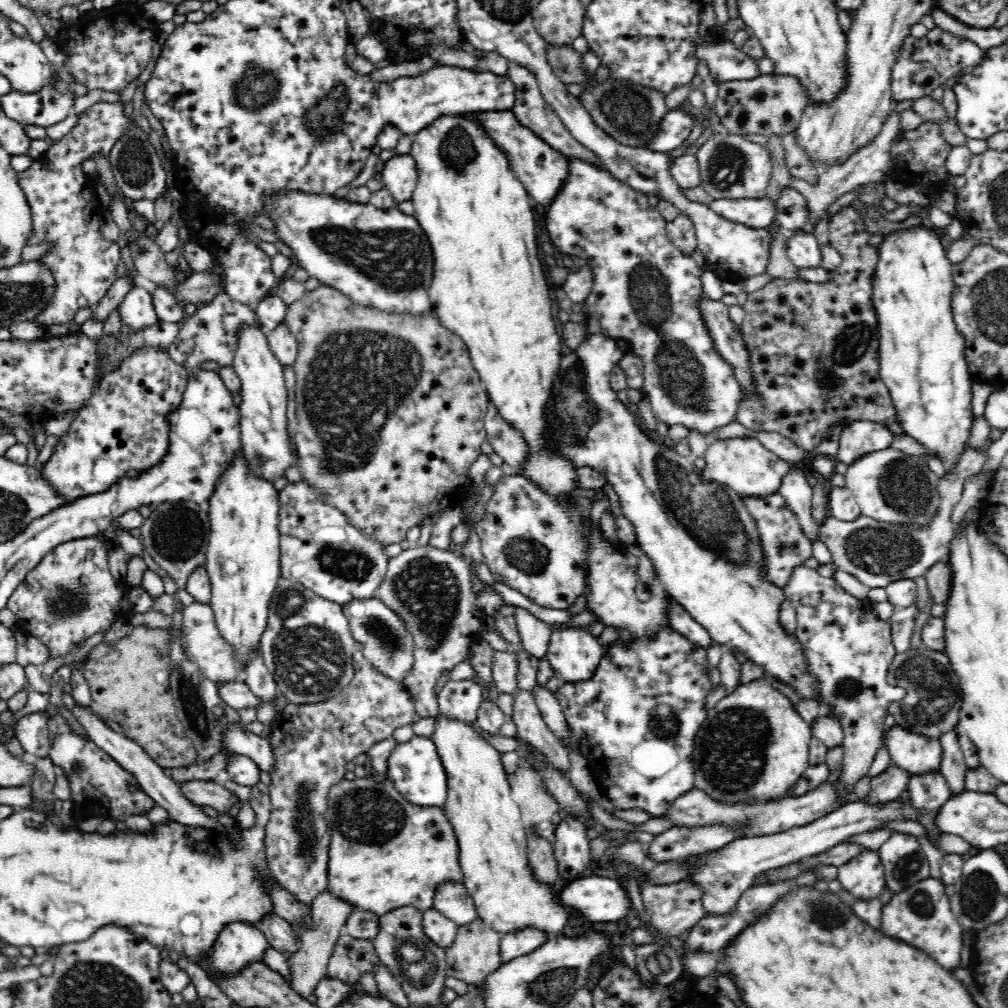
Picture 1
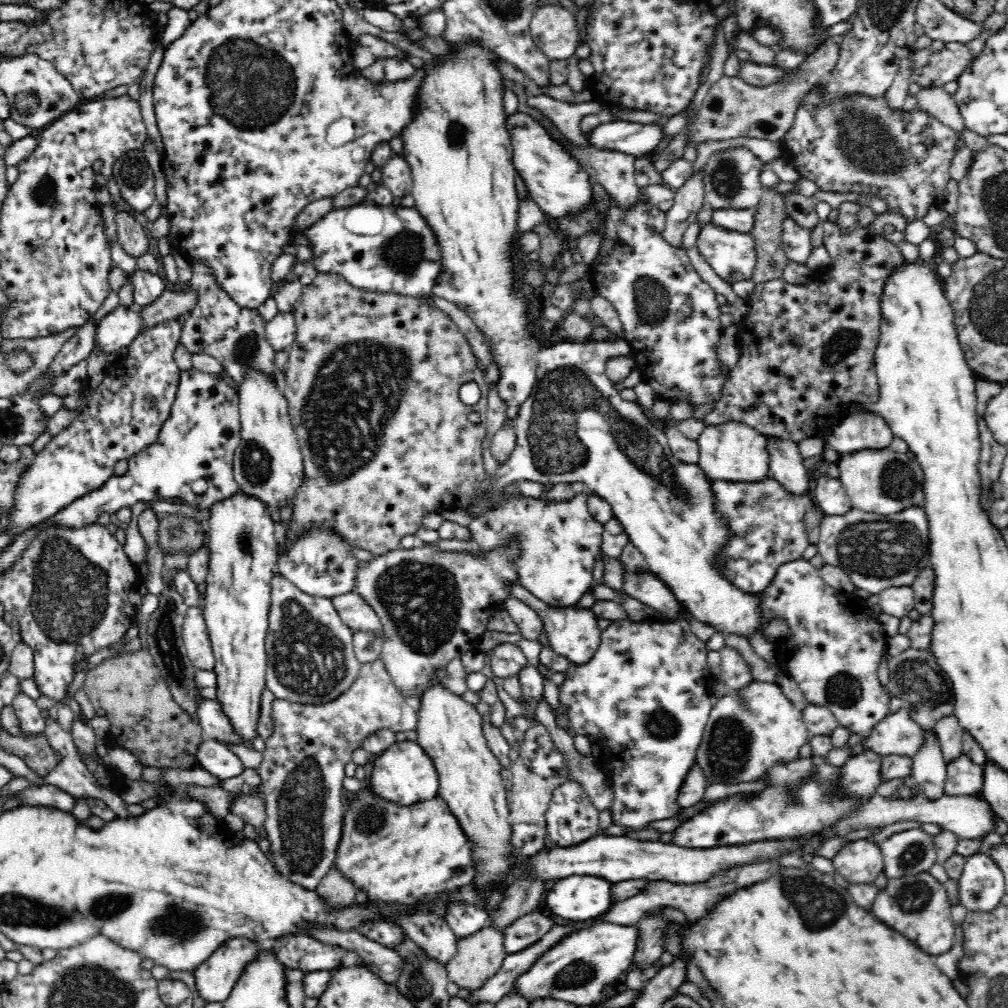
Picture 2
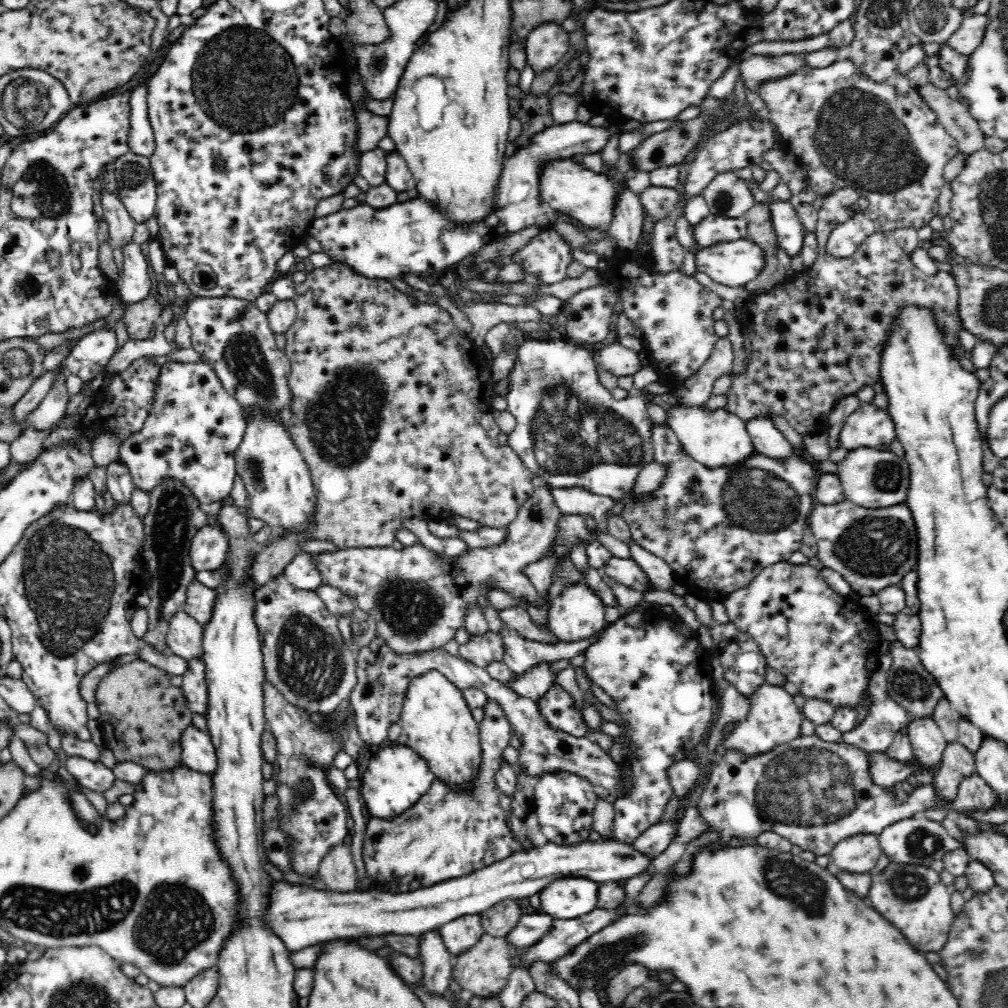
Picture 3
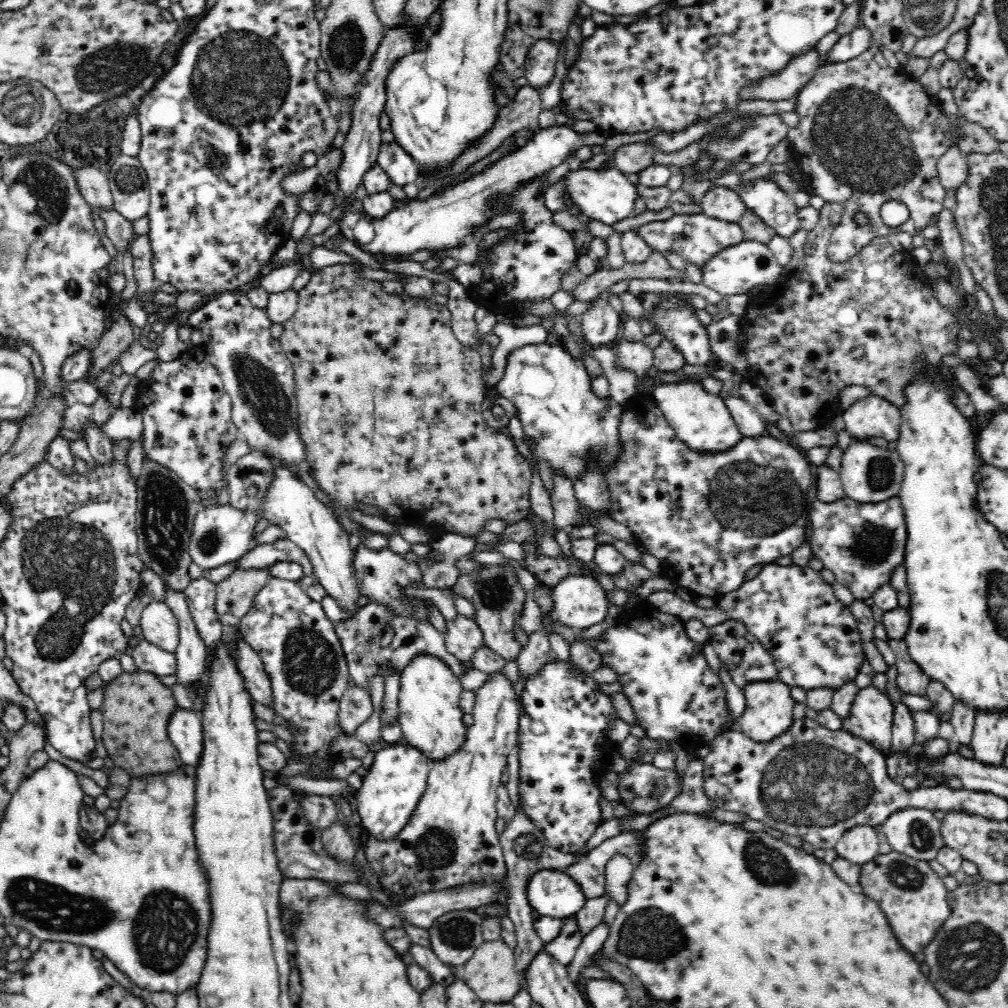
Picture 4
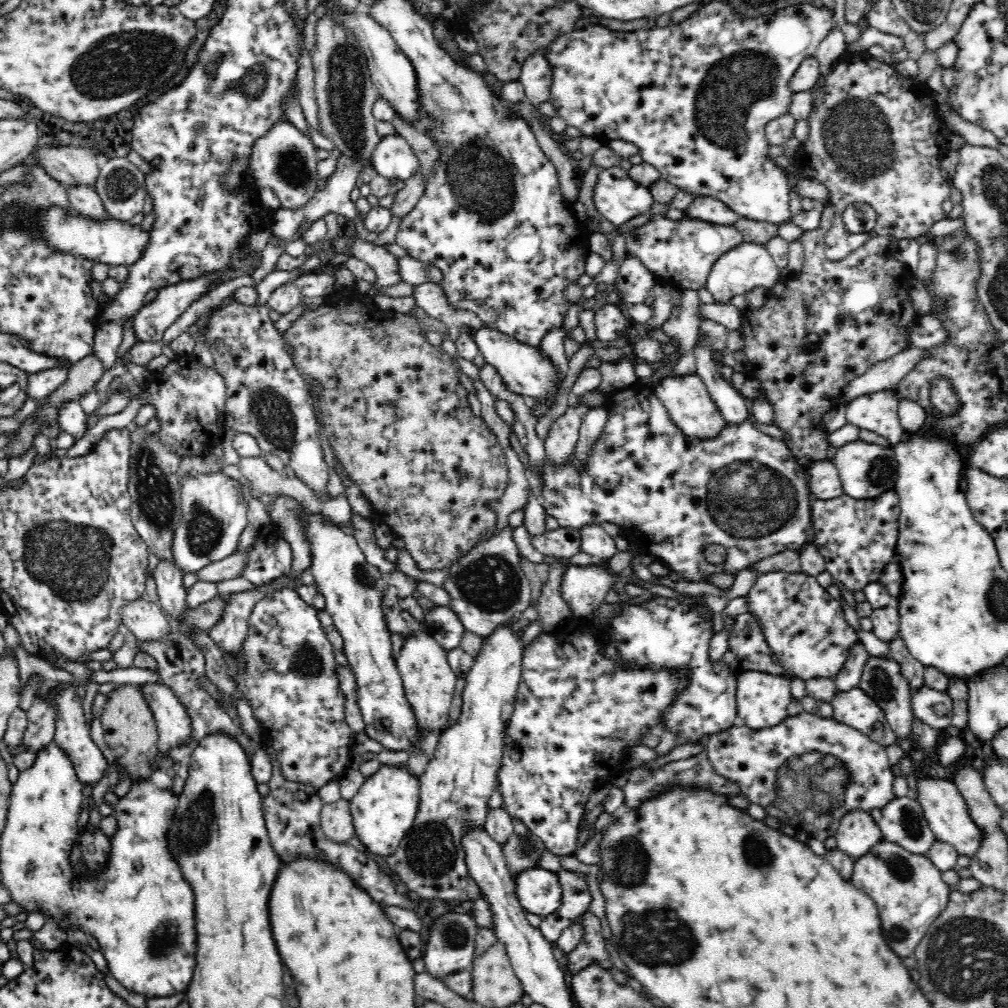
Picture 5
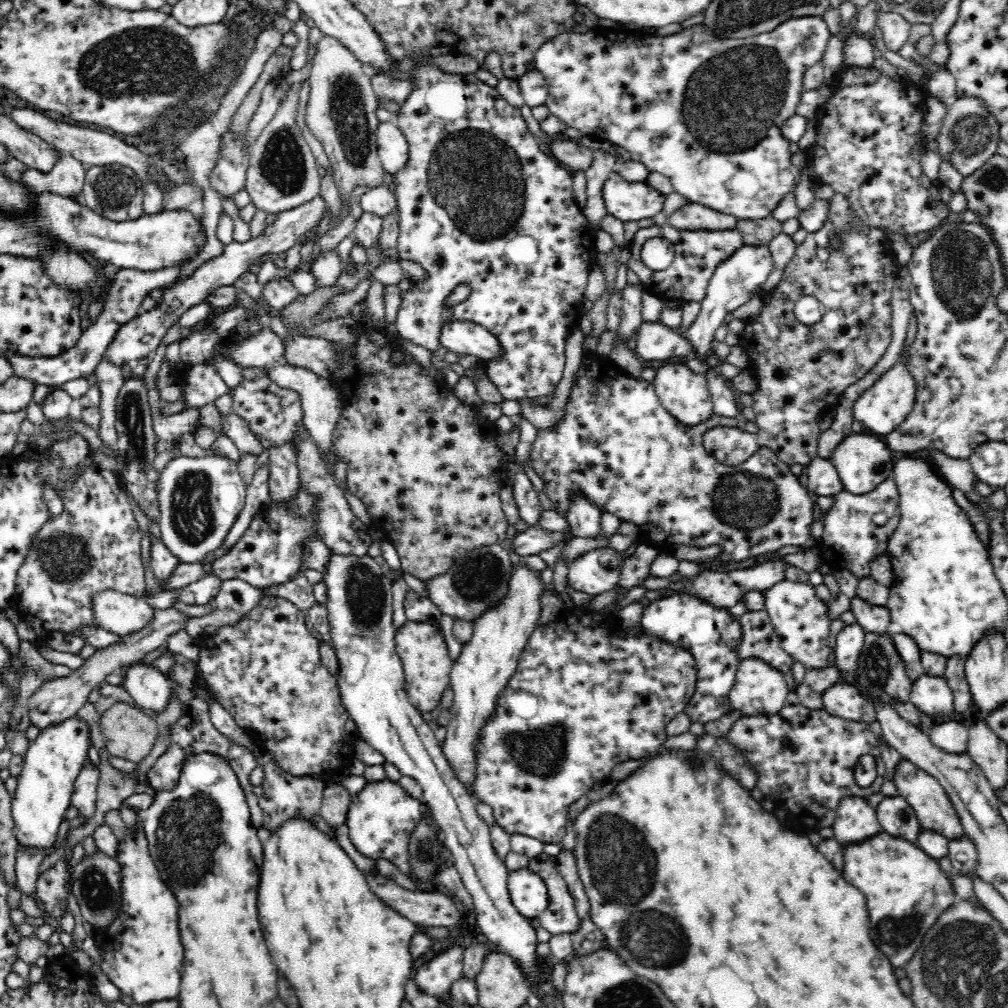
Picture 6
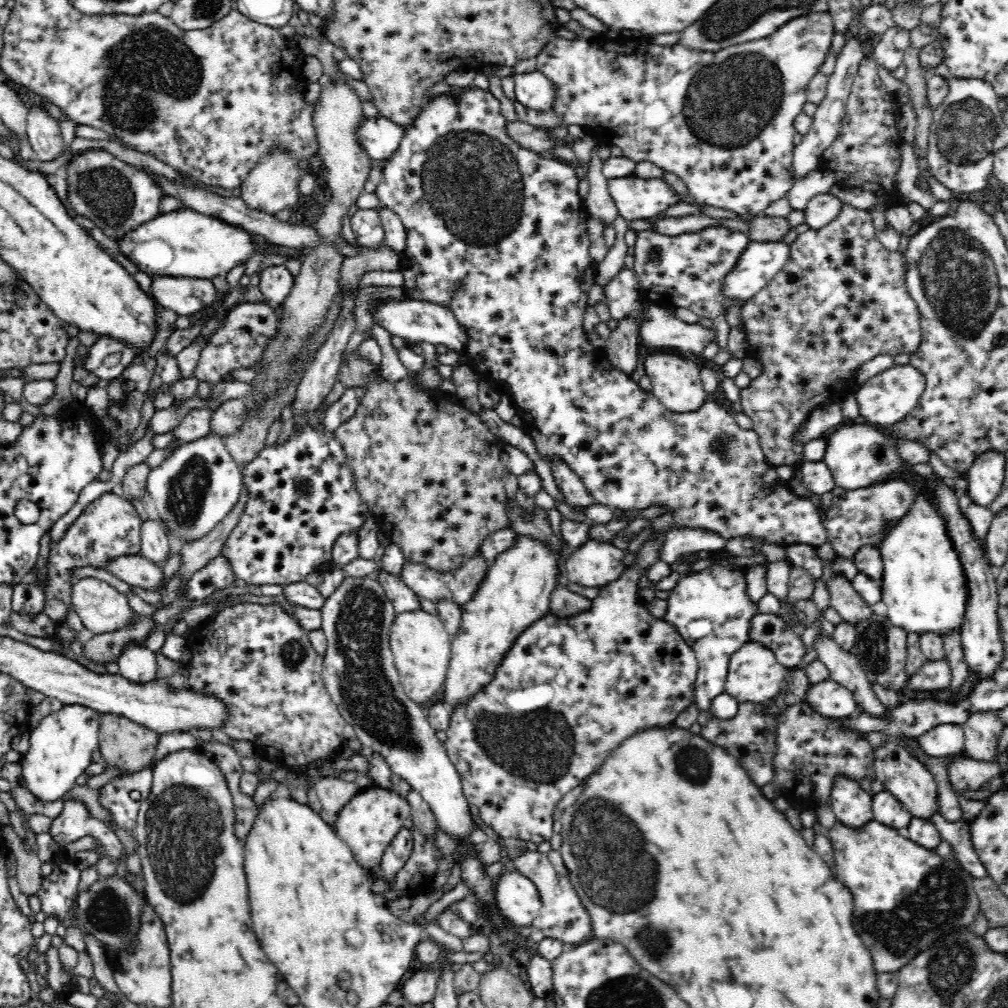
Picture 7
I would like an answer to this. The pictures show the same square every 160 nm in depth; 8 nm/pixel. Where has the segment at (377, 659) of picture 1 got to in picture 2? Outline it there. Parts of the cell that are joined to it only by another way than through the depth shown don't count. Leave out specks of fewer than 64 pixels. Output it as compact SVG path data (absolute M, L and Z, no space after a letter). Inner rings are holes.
M355 592L331 598L339 618L354 632L382 635L377 613Z

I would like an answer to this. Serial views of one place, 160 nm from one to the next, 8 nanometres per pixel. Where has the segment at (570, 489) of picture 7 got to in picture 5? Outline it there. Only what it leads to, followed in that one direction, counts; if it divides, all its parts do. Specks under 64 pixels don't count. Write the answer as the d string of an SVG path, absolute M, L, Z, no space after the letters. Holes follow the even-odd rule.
M586 524L579 529L581 552L592 555L594 559L612 559L619 550L615 548L613 536L600 524Z

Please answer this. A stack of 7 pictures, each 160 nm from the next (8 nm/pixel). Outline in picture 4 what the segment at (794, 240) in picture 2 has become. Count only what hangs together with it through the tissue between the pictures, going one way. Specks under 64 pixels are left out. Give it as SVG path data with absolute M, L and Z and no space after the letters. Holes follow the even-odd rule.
M761 176L748 182L740 182L734 191L738 193L747 211L754 212L768 226L771 226L778 236L788 238L800 230L799 209L794 205L791 195L784 191L772 177Z

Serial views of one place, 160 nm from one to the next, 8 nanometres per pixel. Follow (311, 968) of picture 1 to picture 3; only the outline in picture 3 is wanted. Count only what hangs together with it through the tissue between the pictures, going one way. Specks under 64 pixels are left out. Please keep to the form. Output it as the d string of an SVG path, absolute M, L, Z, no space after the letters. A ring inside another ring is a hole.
M348 840L330 846L320 860L318 874L331 890L347 893L356 889L358 877Z

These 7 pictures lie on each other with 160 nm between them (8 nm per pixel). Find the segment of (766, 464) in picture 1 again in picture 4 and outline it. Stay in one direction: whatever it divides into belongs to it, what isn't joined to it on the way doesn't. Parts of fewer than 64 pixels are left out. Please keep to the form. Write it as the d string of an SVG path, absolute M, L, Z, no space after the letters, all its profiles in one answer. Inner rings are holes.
M685 379L680 382L657 383L652 388L652 397L676 436L693 450L698 452L728 450L743 437L722 398L706 391L701 381Z

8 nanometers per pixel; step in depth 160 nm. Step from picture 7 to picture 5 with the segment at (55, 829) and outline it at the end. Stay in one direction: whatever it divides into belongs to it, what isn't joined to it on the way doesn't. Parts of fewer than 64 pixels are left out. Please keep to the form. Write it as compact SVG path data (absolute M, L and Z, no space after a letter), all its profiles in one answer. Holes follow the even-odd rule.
M59 690L59 699L57 706L57 717L55 722L55 737L54 742L66 752L69 759L73 762L78 780L82 788L86 785L94 786L104 775L107 770L106 758L99 747L94 743L92 737L88 735L88 724L84 719L82 705L79 703L79 698L73 695L72 690Z

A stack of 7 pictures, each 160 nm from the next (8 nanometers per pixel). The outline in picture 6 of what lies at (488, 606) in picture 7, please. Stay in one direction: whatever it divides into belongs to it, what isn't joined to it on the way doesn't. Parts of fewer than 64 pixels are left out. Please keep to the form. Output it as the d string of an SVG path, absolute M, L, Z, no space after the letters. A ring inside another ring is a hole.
M523 560L511 565L508 593L498 606L486 610L472 621L472 636L462 643L460 654L451 668L450 688L453 691L450 720L442 745L443 753L455 770L456 776L471 791L474 786L474 742L478 732L484 728L486 718L496 710L496 698L507 688L515 676L518 658L528 642L532 631L541 618L540 597L547 586L541 574L532 570Z

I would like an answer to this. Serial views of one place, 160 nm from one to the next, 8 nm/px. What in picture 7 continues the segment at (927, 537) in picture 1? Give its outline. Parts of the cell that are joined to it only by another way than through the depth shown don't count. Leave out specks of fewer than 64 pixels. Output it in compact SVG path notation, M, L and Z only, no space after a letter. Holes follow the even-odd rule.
M900 478L856 490L835 486L831 491L831 506L823 512L823 526L828 531L827 541L836 551L836 556L848 559L852 559L856 550L863 545L880 547L880 541L875 542L875 532L881 528L877 521L883 519L892 522L903 517L914 504L917 495L906 480Z

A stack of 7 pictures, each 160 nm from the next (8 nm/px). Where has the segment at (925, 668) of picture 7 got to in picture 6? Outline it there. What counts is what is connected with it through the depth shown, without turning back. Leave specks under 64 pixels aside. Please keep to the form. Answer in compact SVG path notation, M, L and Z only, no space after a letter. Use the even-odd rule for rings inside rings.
M921 674L913 681L909 701L927 715L956 715L953 693L948 687L945 676Z

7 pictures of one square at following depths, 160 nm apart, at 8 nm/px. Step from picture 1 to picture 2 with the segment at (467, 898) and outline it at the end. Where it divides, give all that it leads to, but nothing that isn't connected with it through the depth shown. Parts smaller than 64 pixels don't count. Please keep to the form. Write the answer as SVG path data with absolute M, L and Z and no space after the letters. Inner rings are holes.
M454 903L448 907L444 917L460 940L484 928L489 916L485 908L474 907L468 903Z

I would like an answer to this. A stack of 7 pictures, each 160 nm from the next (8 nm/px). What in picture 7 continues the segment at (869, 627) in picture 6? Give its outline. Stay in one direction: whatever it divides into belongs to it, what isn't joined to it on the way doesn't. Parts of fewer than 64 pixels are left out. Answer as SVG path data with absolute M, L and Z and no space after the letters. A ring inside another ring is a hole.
M833 574L826 582L830 595L830 606L842 617L842 621L856 625L870 619L873 614L871 606L856 592L851 582L844 576Z

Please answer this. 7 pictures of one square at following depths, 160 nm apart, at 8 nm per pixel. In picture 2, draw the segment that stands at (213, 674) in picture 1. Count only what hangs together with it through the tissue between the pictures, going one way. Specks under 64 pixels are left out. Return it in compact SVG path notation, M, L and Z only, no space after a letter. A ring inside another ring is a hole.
M189 608L184 618L182 642L190 661L197 669L211 670L214 668L214 655L210 647L203 610Z

